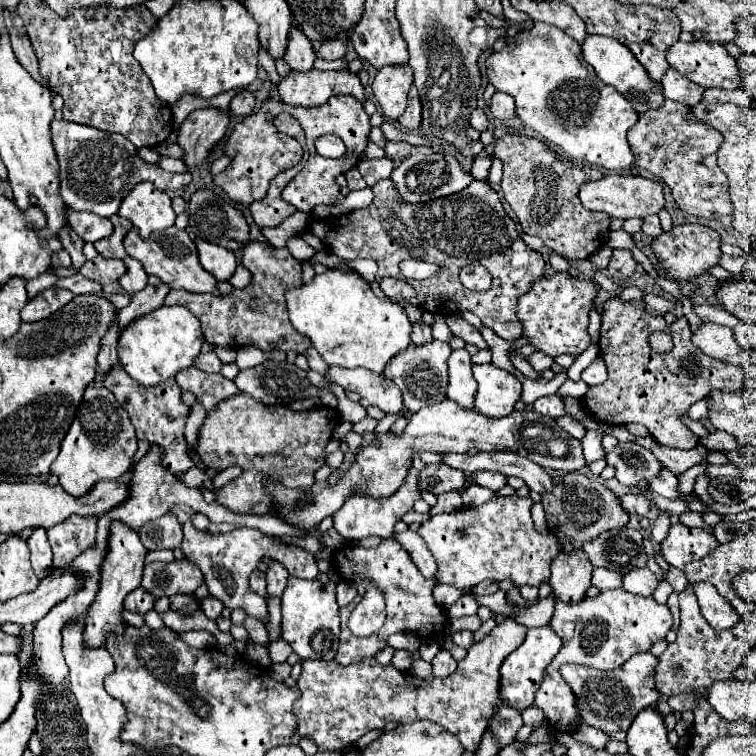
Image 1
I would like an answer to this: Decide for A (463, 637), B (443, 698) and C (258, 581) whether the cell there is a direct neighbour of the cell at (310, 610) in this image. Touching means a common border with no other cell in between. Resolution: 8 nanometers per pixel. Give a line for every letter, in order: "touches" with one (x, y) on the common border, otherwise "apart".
A: apart
B: touches (318, 659)
C: apart

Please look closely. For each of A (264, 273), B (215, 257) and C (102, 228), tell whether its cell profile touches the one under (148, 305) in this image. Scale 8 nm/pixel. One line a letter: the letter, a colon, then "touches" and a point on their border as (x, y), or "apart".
A: touches (166, 296)
B: apart
C: apart

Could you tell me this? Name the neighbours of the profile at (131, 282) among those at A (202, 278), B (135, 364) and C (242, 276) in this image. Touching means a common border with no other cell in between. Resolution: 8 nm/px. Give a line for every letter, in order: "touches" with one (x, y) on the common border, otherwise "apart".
A: touches (138, 262)
B: apart
C: apart

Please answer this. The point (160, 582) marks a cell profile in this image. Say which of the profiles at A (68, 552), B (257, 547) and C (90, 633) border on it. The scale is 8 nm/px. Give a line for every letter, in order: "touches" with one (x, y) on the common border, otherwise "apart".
A: apart
B: touches (198, 568)
C: touches (141, 574)

